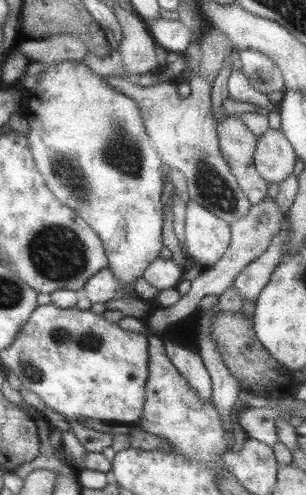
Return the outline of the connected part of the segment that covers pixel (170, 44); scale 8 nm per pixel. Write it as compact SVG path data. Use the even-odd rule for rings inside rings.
M158 18L147 25L147 30L153 39L166 51L181 55L193 40L191 31L178 20Z

